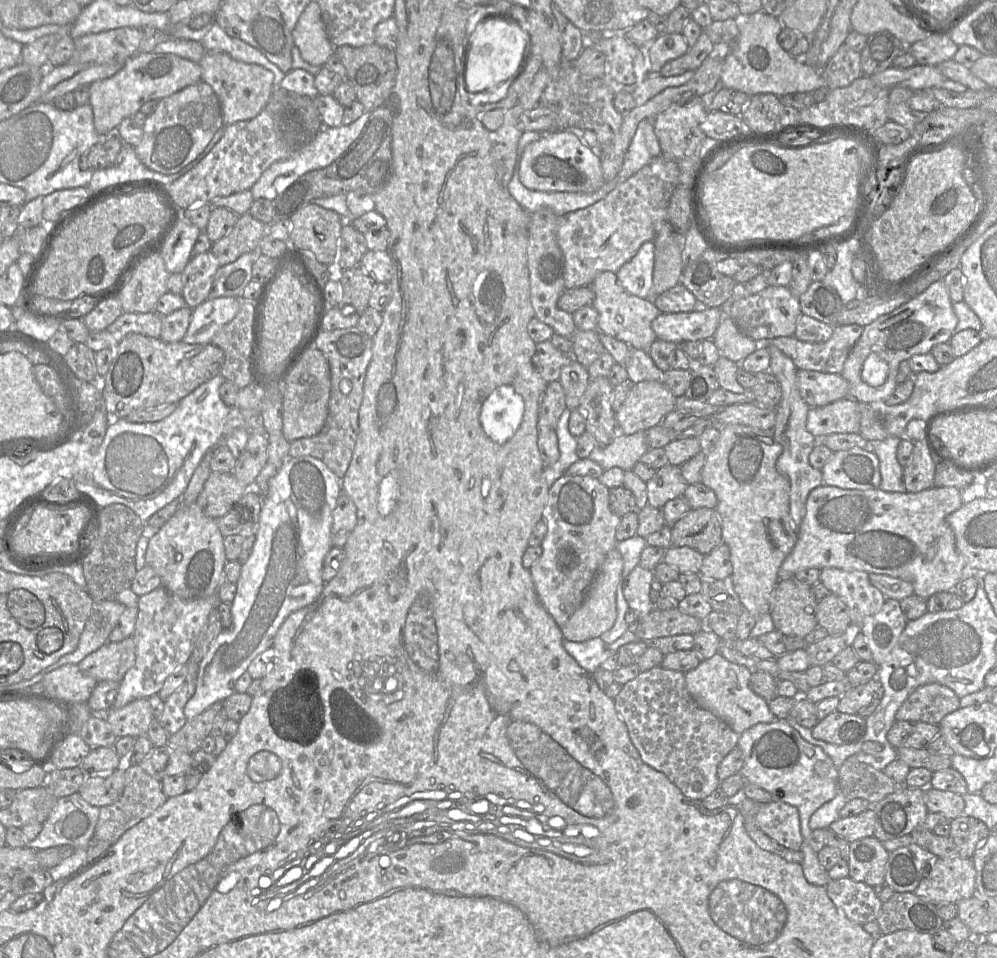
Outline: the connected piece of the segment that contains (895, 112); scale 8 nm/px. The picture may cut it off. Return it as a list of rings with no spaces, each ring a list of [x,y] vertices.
[[[894,87],[889,90],[888,97],[888,118],[912,131],[922,122],[928,113],[910,109],[908,101],[914,92],[906,87]]]

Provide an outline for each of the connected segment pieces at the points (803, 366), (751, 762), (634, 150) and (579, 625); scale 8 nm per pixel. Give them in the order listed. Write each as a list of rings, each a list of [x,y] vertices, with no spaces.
[[[857,324],[833,327],[831,338],[823,343],[804,342],[791,336],[773,338],[760,344],[779,349],[792,359],[798,370],[841,374],[846,359],[863,332],[863,327]]]
[[[783,720],[756,724],[744,731],[739,735],[737,748],[743,755],[744,763],[740,774],[745,781],[769,792],[773,802],[783,802],[797,808],[803,837],[801,848],[803,874],[810,884],[825,887],[831,879],[828,872],[819,863],[817,853],[808,844],[812,833],[809,820],[818,808],[839,793],[838,768],[820,747],[804,740]]]
[[[643,120],[638,124],[624,155],[622,166],[616,177],[616,181],[630,178],[640,169],[648,165],[653,159],[647,149],[645,140],[645,123],[648,121],[649,120]]]
[[[615,548],[611,550],[601,565],[594,581],[587,590],[582,605],[573,613],[561,631],[566,641],[584,642],[600,637],[610,630],[617,618],[616,592],[623,572],[623,558]]]

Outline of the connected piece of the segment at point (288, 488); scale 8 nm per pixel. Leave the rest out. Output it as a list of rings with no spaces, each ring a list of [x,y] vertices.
[[[301,456],[296,458],[287,457],[283,461],[282,467],[279,472],[272,477],[268,482],[267,493],[262,497],[262,508],[259,514],[257,525],[255,526],[255,542],[253,544],[252,552],[245,563],[241,565],[239,579],[236,583],[236,594],[233,602],[231,603],[232,624],[229,628],[224,629],[212,642],[206,655],[199,663],[198,677],[196,691],[191,699],[187,702],[184,713],[187,720],[191,720],[197,715],[204,712],[211,705],[216,702],[223,702],[235,690],[235,684],[239,677],[245,673],[250,663],[263,651],[272,646],[274,637],[279,630],[284,620],[293,612],[302,609],[314,603],[323,591],[325,582],[322,579],[322,568],[326,555],[332,548],[332,513],[337,505],[337,500],[342,492],[340,479],[319,459],[312,456]]]

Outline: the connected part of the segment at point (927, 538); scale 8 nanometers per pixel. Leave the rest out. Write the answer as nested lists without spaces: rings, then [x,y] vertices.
[[[822,485],[814,488],[808,495],[805,504],[805,513],[798,528],[798,539],[792,551],[784,559],[779,569],[779,580],[793,578],[799,570],[806,568],[837,568],[845,571],[862,571],[872,574],[887,575],[893,578],[909,582],[913,585],[914,594],[927,600],[938,592],[953,591],[955,586],[969,573],[964,556],[956,547],[955,536],[947,523],[947,516],[962,506],[961,491],[954,487],[932,486],[918,493],[909,492],[885,492],[880,489],[856,490],[842,489],[835,486]]]

